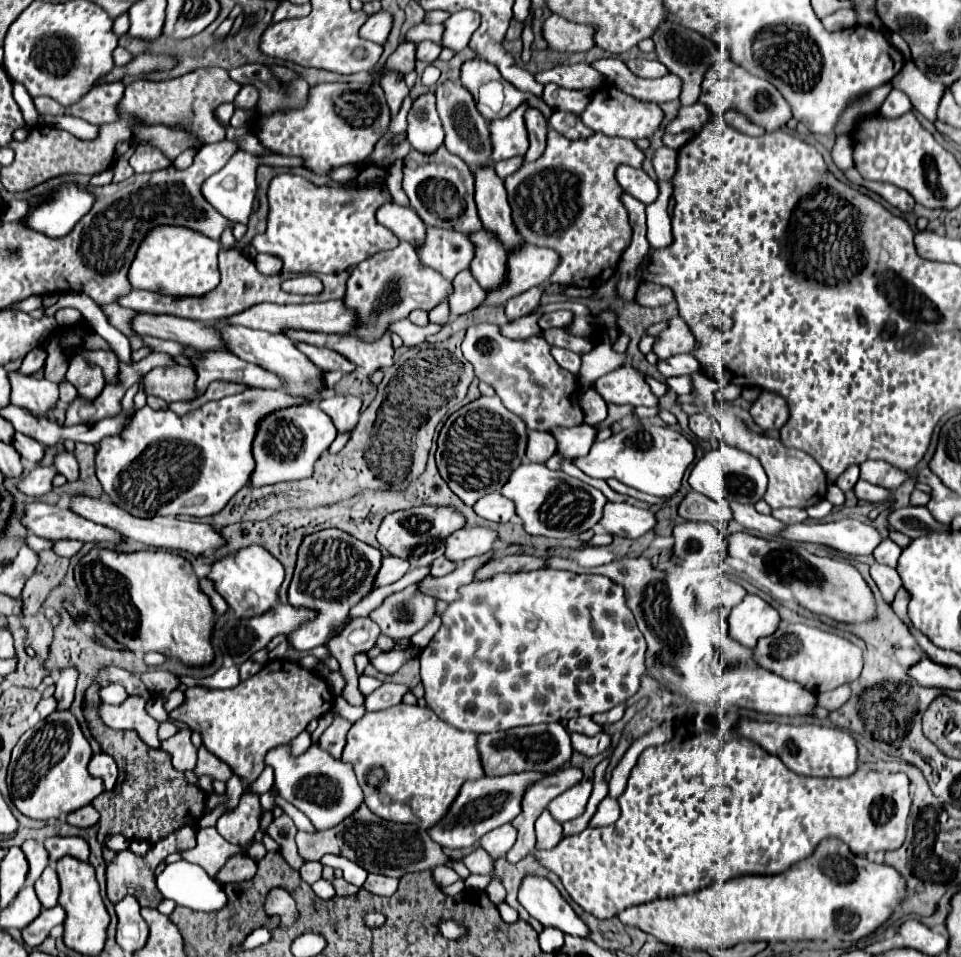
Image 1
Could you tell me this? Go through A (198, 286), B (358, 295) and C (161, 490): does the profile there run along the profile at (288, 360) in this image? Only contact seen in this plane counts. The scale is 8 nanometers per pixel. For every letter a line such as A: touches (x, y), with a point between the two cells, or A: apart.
A: apart
B: apart
C: touches (293, 396)

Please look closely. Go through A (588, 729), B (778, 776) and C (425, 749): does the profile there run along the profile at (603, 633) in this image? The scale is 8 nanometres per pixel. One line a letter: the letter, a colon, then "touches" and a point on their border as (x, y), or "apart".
A: touches (579, 716)
B: apart
C: touches (449, 723)

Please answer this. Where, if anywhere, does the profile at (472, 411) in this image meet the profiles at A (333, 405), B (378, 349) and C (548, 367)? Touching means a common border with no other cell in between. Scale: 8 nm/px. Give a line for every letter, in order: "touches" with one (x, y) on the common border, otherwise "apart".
A: apart
B: apart
C: touches (511, 411)

